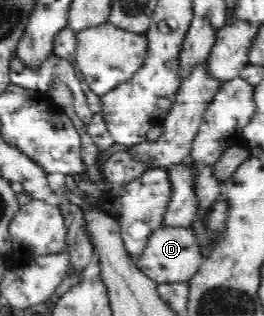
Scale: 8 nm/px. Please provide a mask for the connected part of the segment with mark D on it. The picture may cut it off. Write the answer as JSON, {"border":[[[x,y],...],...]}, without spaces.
{"border":[[[164,224],[155,229],[148,237],[146,249],[142,255],[134,259],[139,271],[143,275],[154,280],[156,284],[176,284],[189,282],[199,266],[205,262],[206,257],[201,254],[201,246],[197,241],[196,232],[191,226],[189,228],[164,228]]]}

